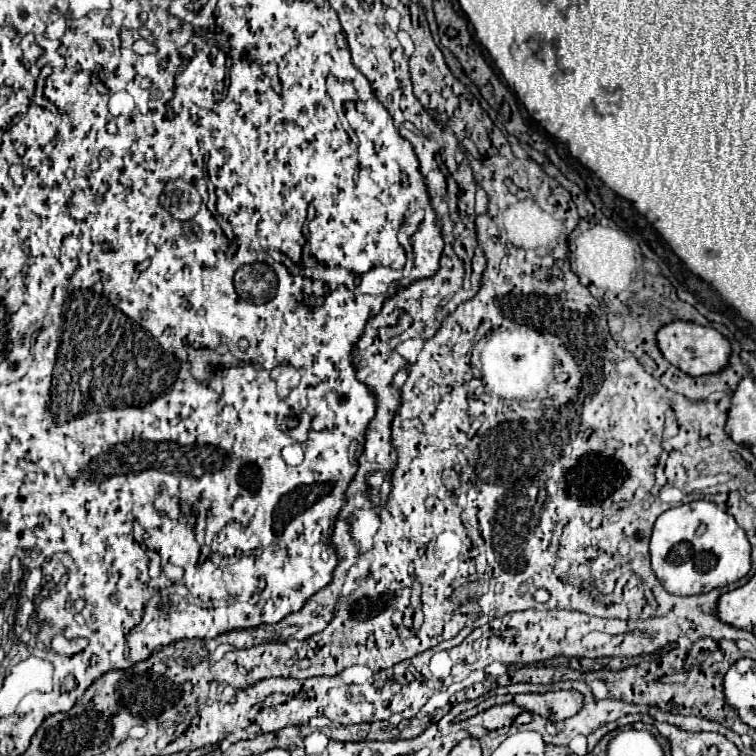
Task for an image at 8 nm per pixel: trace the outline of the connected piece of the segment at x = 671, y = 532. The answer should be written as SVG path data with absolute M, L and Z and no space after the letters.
M693 501L671 507L655 521L651 535L651 569L673 595L695 595L731 585L751 569L751 545L735 519L715 503Z

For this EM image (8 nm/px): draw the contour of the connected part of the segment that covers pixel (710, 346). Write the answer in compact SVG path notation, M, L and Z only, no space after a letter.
M673 321L657 333L657 343L665 359L669 359L669 363L673 363L675 367L679 367L683 373L691 377L721 373L723 369L729 367L731 343L713 327L701 327L689 321Z

